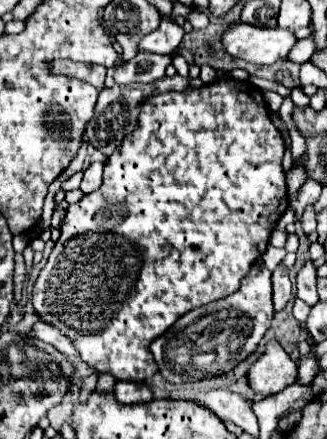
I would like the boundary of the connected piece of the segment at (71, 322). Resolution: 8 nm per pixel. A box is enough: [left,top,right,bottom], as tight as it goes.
[32,79,288,381]

